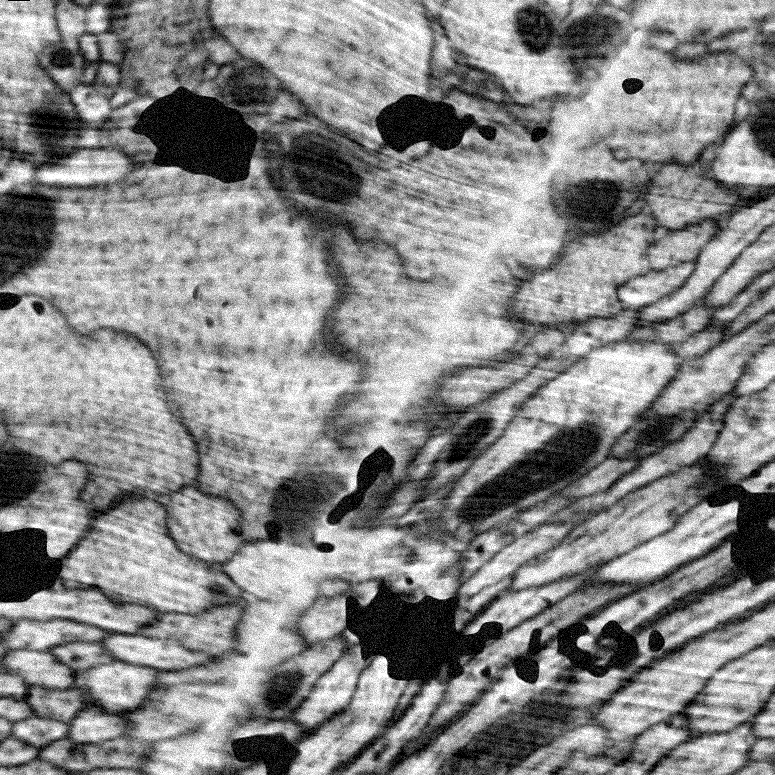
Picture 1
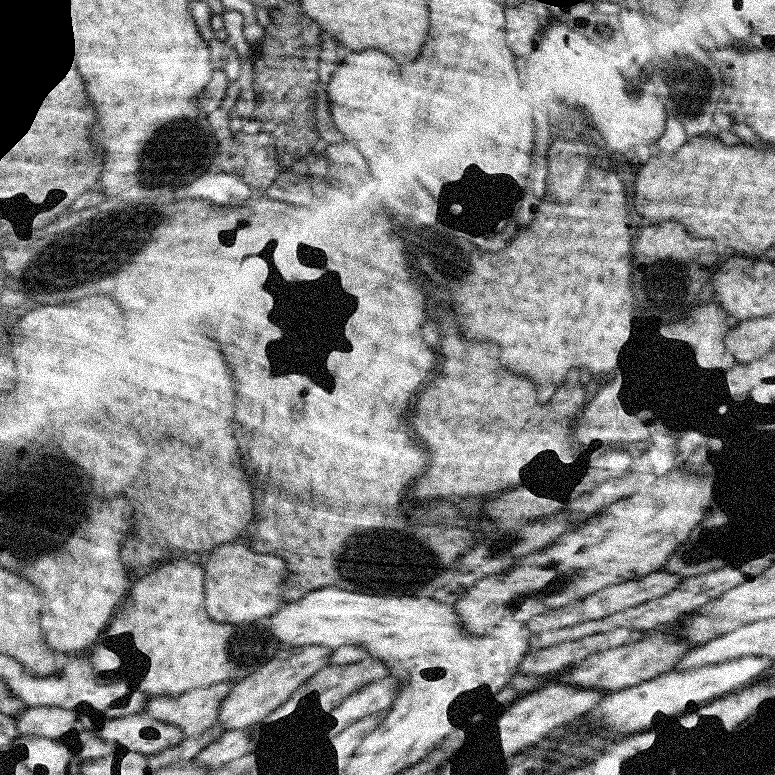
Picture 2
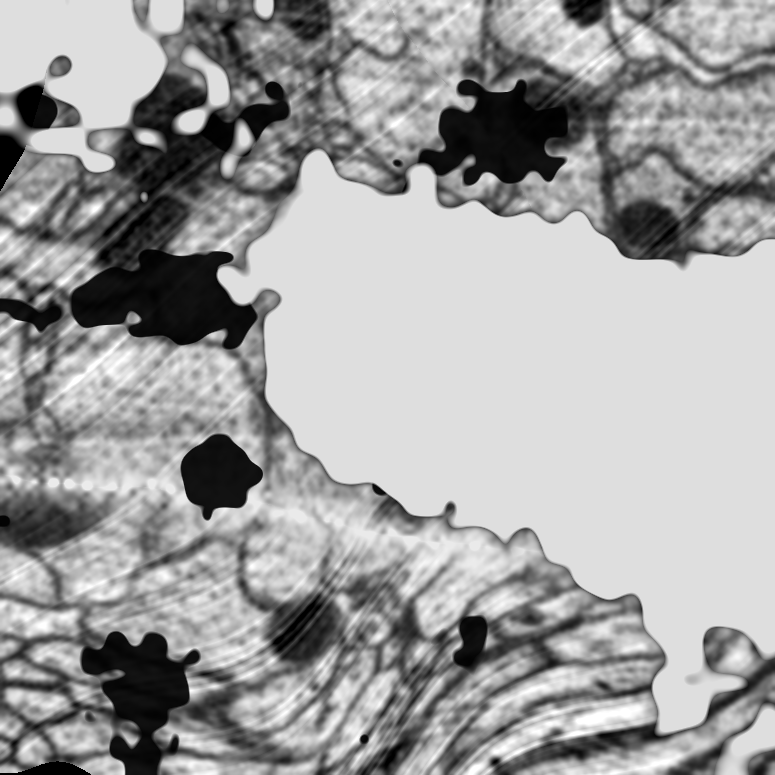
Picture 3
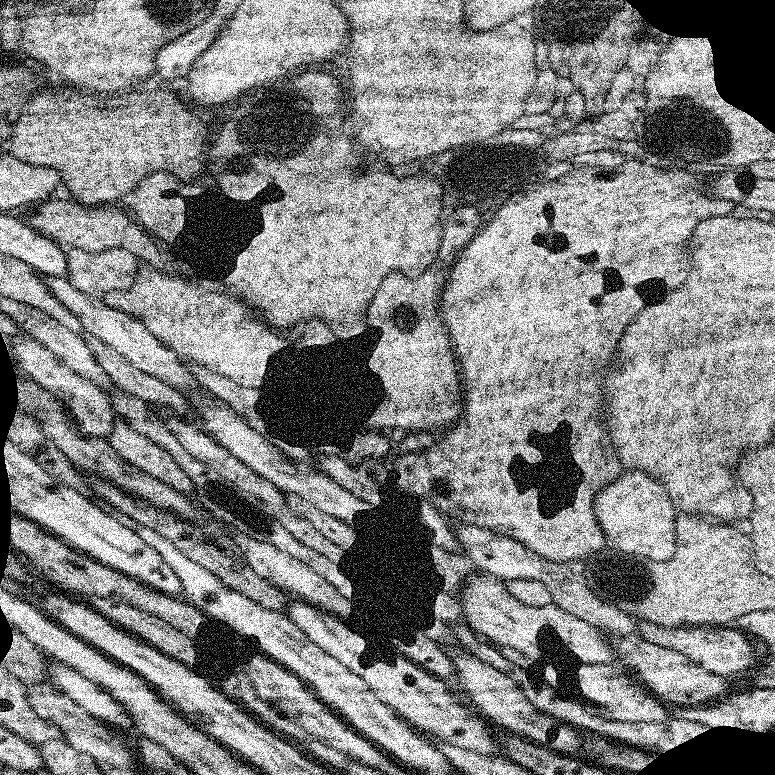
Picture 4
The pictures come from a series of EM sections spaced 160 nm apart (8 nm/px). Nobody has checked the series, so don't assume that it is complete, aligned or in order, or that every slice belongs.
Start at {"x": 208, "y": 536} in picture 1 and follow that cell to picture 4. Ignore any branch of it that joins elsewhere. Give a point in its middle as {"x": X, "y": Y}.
{"x": 639, "y": 517}

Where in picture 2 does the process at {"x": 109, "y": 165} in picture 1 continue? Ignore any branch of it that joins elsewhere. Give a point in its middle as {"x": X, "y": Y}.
{"x": 225, "y": 188}

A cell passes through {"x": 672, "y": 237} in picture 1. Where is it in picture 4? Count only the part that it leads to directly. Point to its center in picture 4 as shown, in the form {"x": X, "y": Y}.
{"x": 90, "y": 271}

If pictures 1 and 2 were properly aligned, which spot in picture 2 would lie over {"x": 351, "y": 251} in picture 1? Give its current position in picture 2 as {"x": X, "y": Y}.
{"x": 454, "y": 327}

